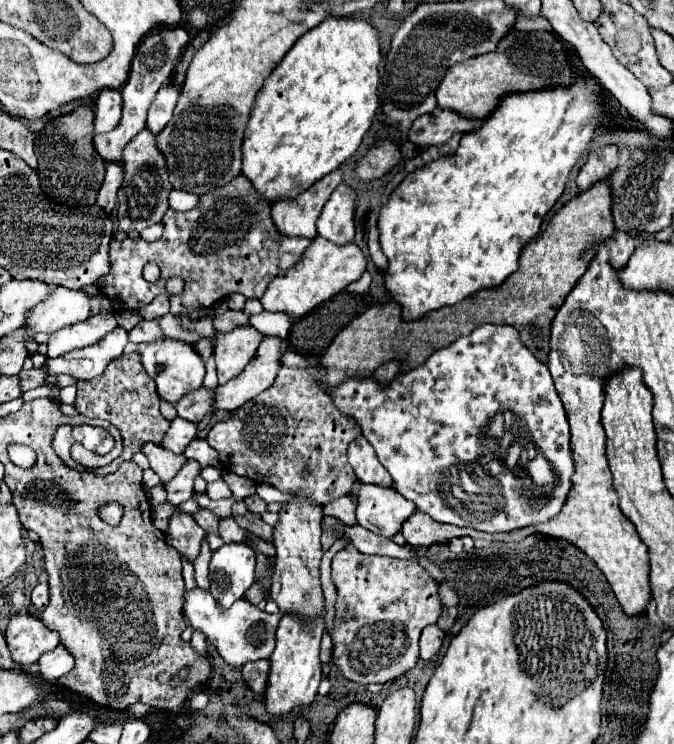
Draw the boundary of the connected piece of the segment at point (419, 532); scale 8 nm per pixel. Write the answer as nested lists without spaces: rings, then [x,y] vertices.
[[[413,513],[401,527],[401,533],[405,537],[405,541],[411,547],[431,547],[435,543],[447,543],[453,537],[471,537],[477,539],[477,531],[475,529],[459,529],[455,525],[445,525],[445,523],[437,523],[433,521],[427,513]]]

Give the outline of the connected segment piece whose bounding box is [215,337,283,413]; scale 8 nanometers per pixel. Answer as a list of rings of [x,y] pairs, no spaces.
[[[265,337],[251,363],[243,369],[243,373],[231,379],[231,383],[225,383],[223,387],[217,389],[215,409],[223,413],[231,413],[231,411],[235,413],[247,401],[251,401],[261,391],[265,391],[281,367],[279,365],[281,345],[283,345],[281,339]]]

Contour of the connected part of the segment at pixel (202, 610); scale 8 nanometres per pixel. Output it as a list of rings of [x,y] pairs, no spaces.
[[[199,587],[185,593],[183,613],[189,619],[189,625],[193,629],[203,631],[209,643],[217,649],[217,653],[233,667],[241,667],[249,661],[269,659],[275,649],[275,631],[281,621],[281,613],[269,615],[265,611],[259,611],[245,599],[235,601],[229,609],[221,609],[219,605],[215,605],[215,599],[209,591],[203,591]]]

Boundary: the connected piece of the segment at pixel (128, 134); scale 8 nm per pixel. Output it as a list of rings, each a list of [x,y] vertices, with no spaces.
[[[159,27],[149,37],[143,39],[143,43],[139,45],[139,49],[135,53],[129,79],[121,89],[121,95],[123,95],[123,119],[121,119],[119,127],[115,127],[115,131],[93,137],[95,151],[105,163],[123,163],[125,145],[145,127],[147,109],[153,103],[159,87],[165,85],[165,81],[171,77],[171,73],[173,73],[175,65],[179,63],[179,57],[181,57],[187,43],[189,43],[189,35],[181,27]]]

